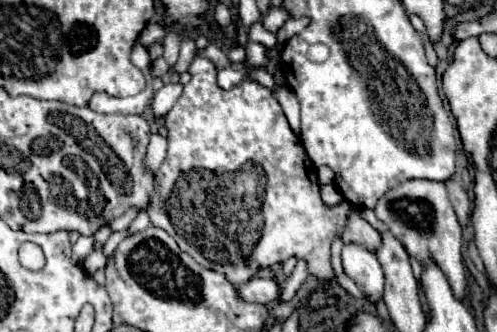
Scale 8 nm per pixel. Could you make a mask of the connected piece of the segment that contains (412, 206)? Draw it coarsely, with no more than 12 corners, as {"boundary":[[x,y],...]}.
{"boundary":[[409,179],[373,211],[465,299],[461,225],[445,183]]}

